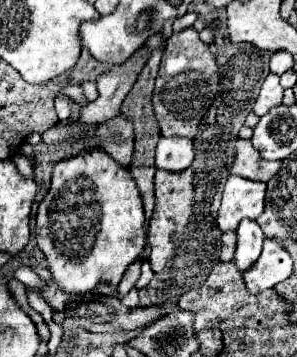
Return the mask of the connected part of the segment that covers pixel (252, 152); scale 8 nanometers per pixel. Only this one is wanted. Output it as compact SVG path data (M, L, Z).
M237 138L237 142L235 142L235 160L231 164L231 174L237 174L237 176L247 178L247 180L267 182L277 174L279 168L281 168L281 162L263 160L261 154L253 148L251 140Z

